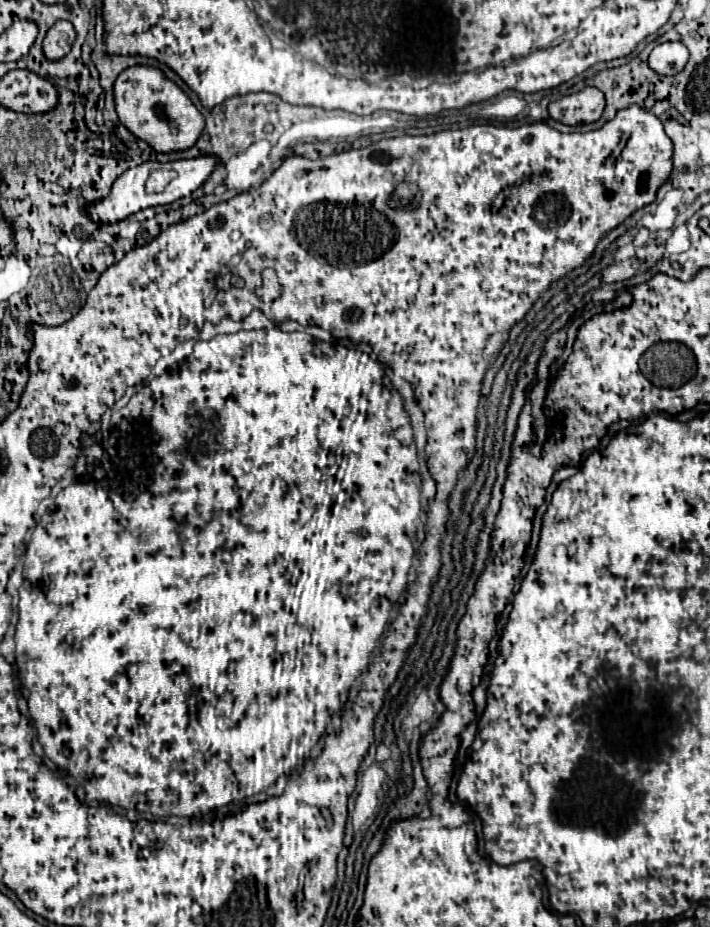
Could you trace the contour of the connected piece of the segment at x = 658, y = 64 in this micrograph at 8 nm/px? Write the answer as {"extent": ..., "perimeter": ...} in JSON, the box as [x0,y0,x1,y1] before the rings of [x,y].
{"extent":[648,43,688,75],"perimeter":[[[660,43],[650,53],[648,63],[658,75],[678,75],[688,63],[688,49],[682,43]]]}

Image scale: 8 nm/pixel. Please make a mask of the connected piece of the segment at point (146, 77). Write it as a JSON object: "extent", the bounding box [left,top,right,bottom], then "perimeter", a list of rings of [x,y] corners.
{"extent":[114,67,204,153],"perimeter":[[[130,67],[120,73],[120,81],[114,83],[114,101],[120,123],[130,129],[138,139],[146,141],[158,153],[186,151],[196,145],[200,131],[204,129],[204,117],[194,107],[190,97],[172,81],[168,81],[160,69],[154,67]]]}

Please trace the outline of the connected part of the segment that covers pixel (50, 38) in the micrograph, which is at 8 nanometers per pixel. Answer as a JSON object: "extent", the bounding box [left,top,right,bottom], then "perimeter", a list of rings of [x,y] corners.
{"extent":[42,21,74,61],"perimeter":[[[56,21],[42,43],[42,51],[44,57],[50,61],[60,61],[64,55],[68,55],[71,51],[72,44],[74,43],[74,27],[68,21]]]}

